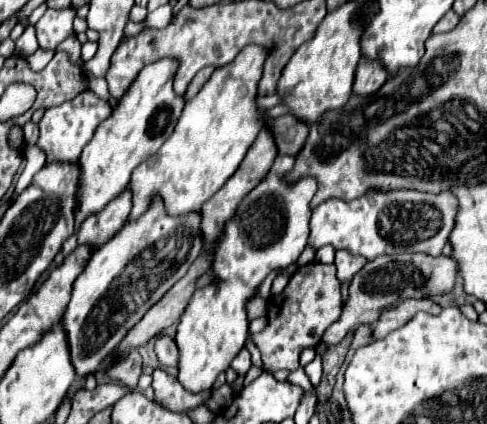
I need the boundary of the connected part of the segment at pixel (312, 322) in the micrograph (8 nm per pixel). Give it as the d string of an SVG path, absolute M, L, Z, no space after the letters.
M311 261L295 271L289 279L283 293L269 299L267 307L267 327L253 335L255 345L261 351L261 359L267 371L299 369L299 355L307 347L317 347L325 329L339 319L343 311L343 297L341 297L341 281L337 279L337 267Z

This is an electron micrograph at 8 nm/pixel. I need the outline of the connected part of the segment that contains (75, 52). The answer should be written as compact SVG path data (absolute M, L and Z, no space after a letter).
M71 35L71 37L68 37L65 41L63 41L63 43L60 43L57 46L56 51L65 50L70 56L71 63L82 67L84 61L80 57L81 46L82 44L78 41L76 35Z

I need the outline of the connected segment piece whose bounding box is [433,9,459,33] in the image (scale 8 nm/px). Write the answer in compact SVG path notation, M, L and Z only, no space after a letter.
M451 9L451 11L447 11L447 13L439 19L439 23L433 27L433 33L445 33L445 31L451 31L457 23L459 23L459 15Z

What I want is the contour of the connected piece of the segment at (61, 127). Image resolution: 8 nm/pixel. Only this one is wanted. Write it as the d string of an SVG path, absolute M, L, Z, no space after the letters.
M83 91L73 101L47 109L43 119L39 121L39 139L37 139L37 147L47 155L47 163L53 161L75 163L79 159L81 149L93 139L95 129L111 115L111 111L113 111L111 105L99 99L93 91Z

